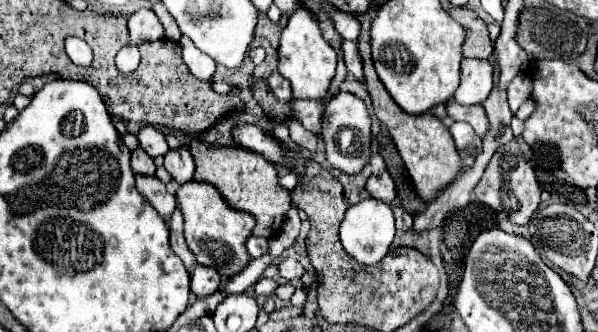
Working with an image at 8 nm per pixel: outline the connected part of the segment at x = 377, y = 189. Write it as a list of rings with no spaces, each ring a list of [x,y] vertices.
[[[385,171],[381,177],[375,177],[375,175],[371,175],[369,179],[367,179],[367,191],[369,191],[369,195],[371,197],[375,197],[375,199],[379,199],[379,201],[385,201],[387,205],[391,205],[391,201],[395,199],[395,183],[393,183],[393,179],[391,179],[391,175]]]

